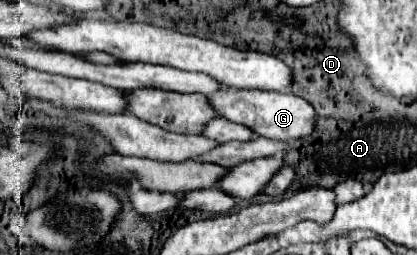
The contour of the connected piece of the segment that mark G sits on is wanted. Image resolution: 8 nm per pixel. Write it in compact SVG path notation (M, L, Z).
M223 87L217 89L215 93L211 93L209 105L225 119L247 125L249 129L253 129L259 137L267 137L267 139L279 139L279 141L293 141L299 137L305 137L309 133L313 133L315 129L315 111L313 107L293 95L293 93L275 93L275 91L253 91L253 89L233 89L233 87Z

